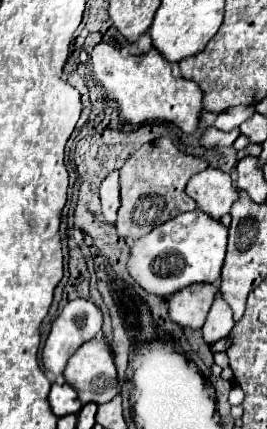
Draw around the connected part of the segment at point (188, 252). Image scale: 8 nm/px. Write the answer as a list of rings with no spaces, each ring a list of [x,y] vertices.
[[[194,210],[178,214],[166,224],[154,228],[150,234],[142,236],[142,252],[166,252],[166,296],[170,296],[190,284],[218,282],[226,254],[226,240],[228,240],[228,228],[224,224],[220,224],[218,220],[210,220],[210,216],[206,216],[202,210]]]

